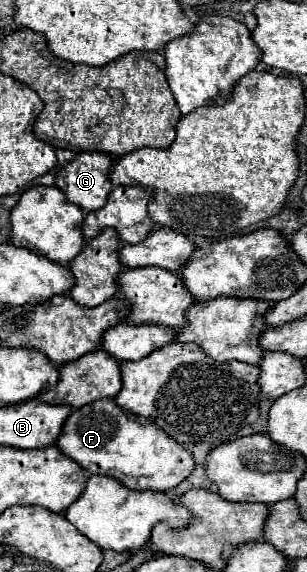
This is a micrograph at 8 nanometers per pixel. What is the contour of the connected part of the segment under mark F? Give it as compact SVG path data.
M97 400L87 404L71 412L57 446L87 472L113 476L131 490L167 492L177 488L195 468L193 452L175 442L157 424L149 420L143 424L129 416L133 414L117 406L115 400Z

